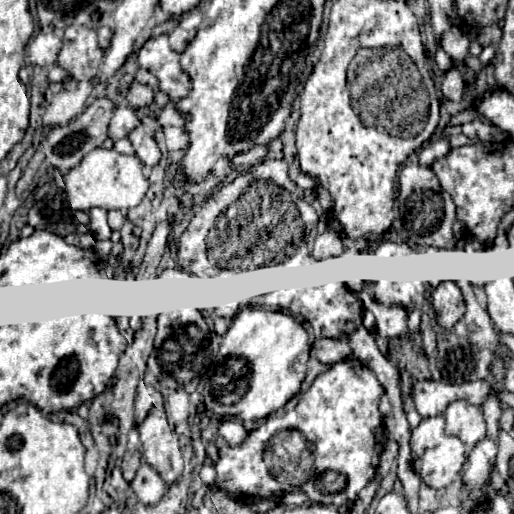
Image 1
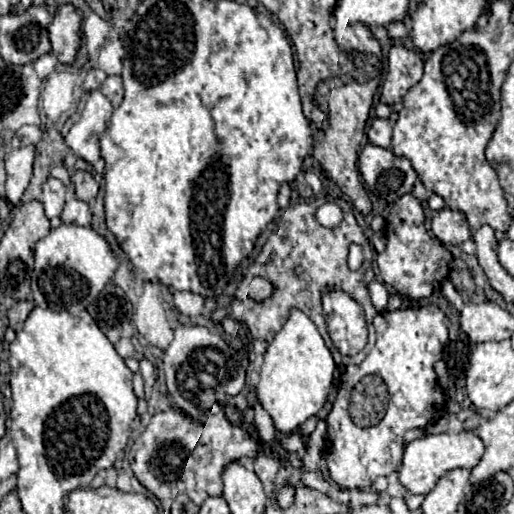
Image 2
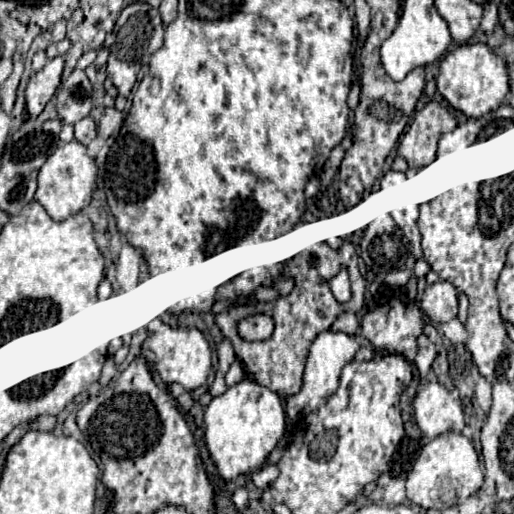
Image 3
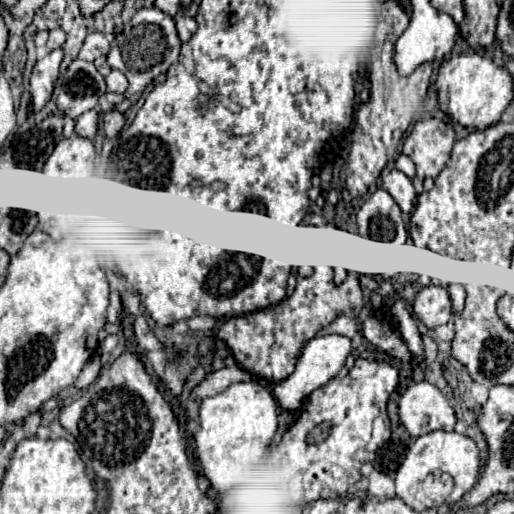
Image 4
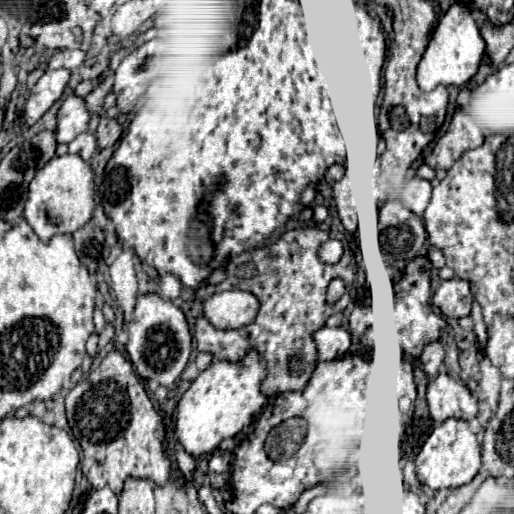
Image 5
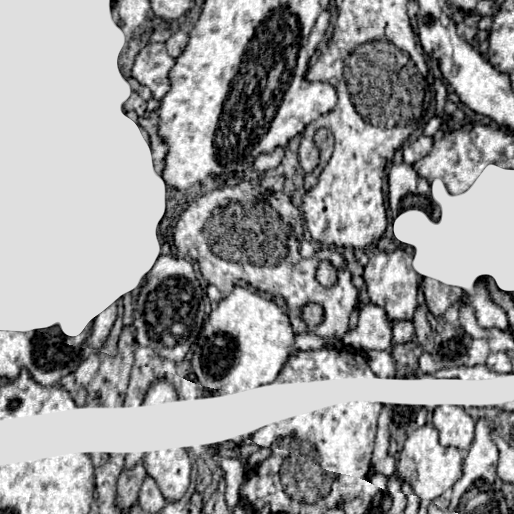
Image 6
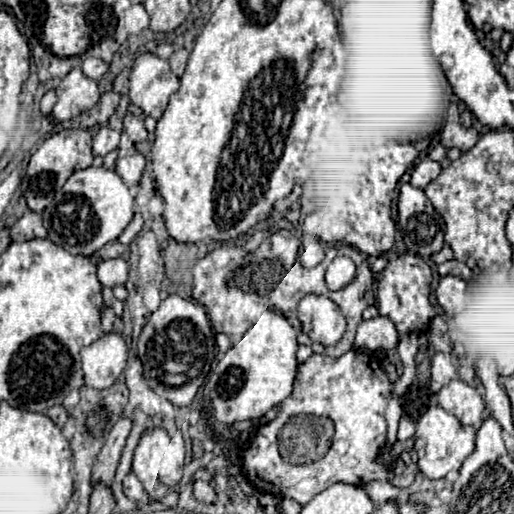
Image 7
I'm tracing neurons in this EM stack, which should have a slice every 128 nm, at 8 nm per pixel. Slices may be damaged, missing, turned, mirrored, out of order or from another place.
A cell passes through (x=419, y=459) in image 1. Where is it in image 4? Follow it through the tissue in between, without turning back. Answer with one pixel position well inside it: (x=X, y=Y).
(x=442, y=450)

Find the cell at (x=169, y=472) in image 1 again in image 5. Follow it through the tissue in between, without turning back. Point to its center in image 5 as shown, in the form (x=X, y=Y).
(x=136, y=507)

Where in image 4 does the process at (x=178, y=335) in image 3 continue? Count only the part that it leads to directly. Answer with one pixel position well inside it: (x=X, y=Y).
(x=147, y=340)

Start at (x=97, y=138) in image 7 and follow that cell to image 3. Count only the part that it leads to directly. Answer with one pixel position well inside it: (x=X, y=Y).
(x=76, y=96)

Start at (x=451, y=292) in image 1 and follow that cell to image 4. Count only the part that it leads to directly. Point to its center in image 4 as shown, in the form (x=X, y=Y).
(x=433, y=308)

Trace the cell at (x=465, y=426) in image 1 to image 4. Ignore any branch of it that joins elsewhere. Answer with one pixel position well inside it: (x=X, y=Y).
(x=423, y=408)

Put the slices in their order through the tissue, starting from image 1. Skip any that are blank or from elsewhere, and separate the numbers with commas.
1, 6, 7, 2, 5, 3, 4

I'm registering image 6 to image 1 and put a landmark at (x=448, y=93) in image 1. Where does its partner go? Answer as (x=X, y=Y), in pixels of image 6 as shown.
(x=443, y=84)

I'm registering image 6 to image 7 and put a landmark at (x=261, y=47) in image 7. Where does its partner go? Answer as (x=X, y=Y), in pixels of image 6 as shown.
(x=254, y=14)

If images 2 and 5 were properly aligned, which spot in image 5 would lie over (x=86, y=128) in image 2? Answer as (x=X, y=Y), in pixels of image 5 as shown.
(x=140, y=69)

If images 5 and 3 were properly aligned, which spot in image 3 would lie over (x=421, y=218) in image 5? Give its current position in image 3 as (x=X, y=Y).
(x=411, y=227)

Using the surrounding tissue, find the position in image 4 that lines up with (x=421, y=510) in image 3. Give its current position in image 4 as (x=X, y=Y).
(x=414, y=505)

